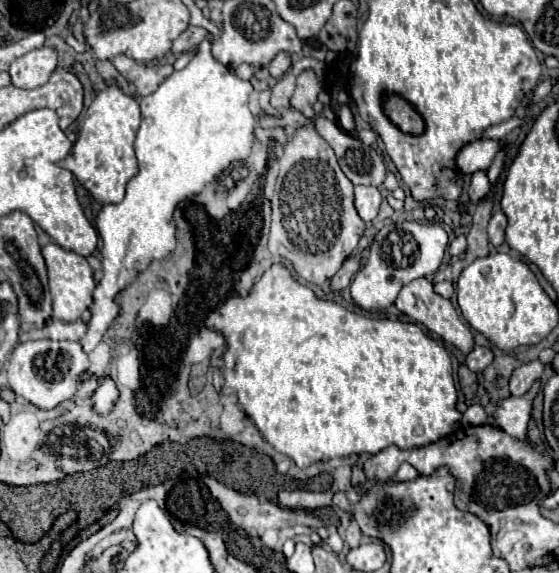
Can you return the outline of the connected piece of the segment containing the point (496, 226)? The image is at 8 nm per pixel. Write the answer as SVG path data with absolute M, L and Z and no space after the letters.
M496 211L488 223L488 237L490 237L490 243L500 247L504 243L504 231L506 231L506 225L508 225L508 219L502 211Z

